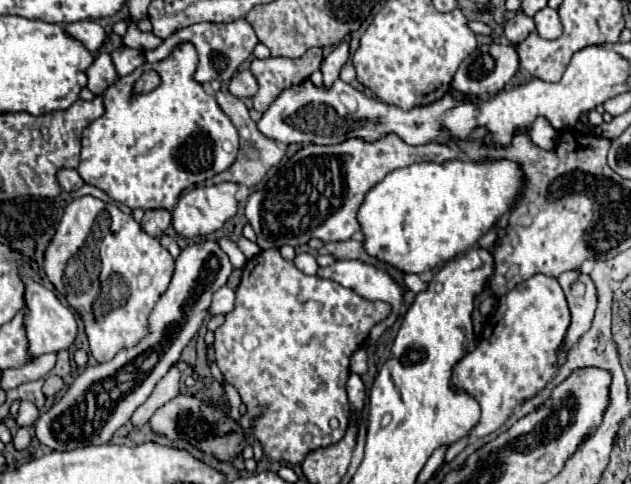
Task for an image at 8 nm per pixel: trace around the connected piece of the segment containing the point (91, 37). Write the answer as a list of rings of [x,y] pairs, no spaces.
[[[77,21],[67,25],[67,33],[71,37],[77,37],[93,55],[99,53],[107,39],[107,31],[97,21]]]

